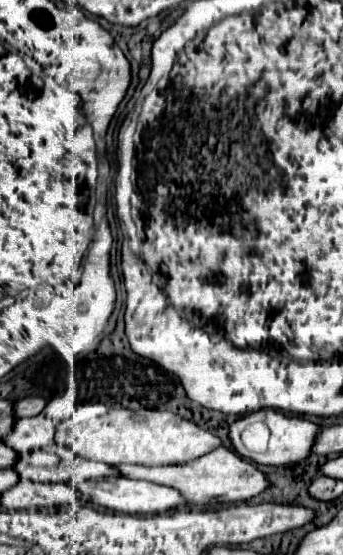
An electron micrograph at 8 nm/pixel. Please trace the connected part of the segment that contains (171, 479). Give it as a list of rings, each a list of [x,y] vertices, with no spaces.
[[[225,446],[201,456],[199,460],[183,464],[183,466],[155,466],[155,468],[147,468],[147,466],[119,464],[117,468],[127,478],[139,478],[139,480],[155,482],[155,484],[173,486],[187,498],[189,504],[241,502],[241,500],[249,500],[249,498],[265,492],[267,488],[271,488],[271,482],[269,482],[265,472],[257,470],[253,462],[247,462],[237,452],[233,452],[233,450],[225,448]]]

